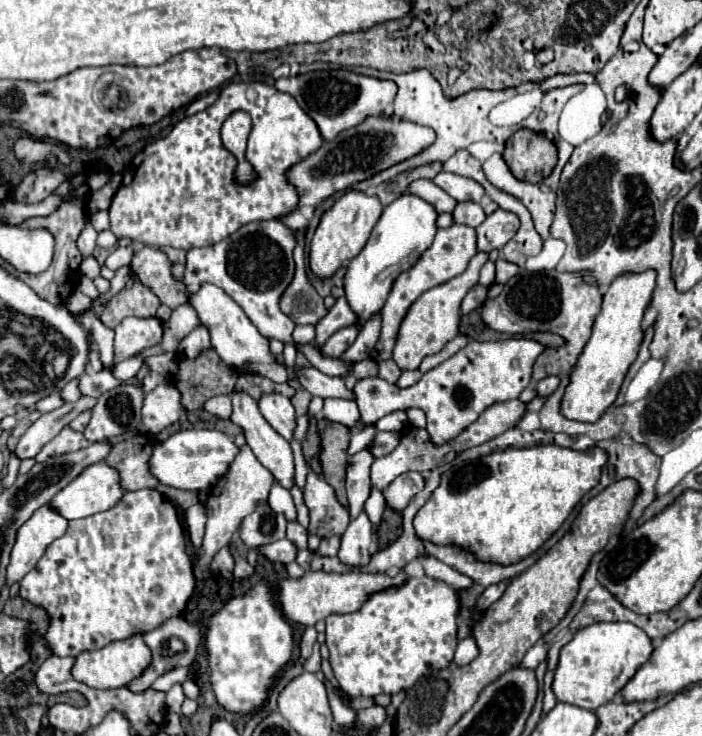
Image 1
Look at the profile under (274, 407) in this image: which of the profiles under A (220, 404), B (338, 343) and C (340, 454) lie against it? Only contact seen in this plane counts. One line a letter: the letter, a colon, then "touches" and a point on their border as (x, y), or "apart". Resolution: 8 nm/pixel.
A: apart
B: apart
C: apart

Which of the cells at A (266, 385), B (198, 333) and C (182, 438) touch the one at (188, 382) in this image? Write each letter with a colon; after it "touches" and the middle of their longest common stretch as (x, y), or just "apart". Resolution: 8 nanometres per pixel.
A: touches (235, 382)
B: touches (196, 355)
C: apart

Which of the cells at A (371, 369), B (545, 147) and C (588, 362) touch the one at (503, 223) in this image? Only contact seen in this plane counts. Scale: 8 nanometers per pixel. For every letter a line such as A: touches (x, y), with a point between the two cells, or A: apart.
A: apart
B: apart
C: apart

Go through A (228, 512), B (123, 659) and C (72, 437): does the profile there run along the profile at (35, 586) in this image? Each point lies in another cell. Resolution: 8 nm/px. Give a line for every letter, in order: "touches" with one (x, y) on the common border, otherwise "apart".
A: touches (193, 570)
B: touches (108, 643)
C: apart

